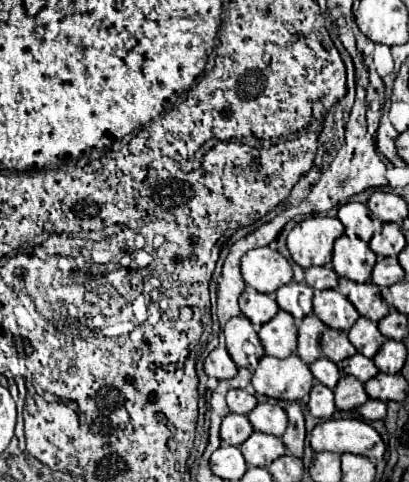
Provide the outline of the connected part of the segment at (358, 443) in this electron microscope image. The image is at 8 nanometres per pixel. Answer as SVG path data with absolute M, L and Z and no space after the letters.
M330 419L314 427L310 445L314 451L354 453L368 459L378 459L384 453L382 437L360 419Z

